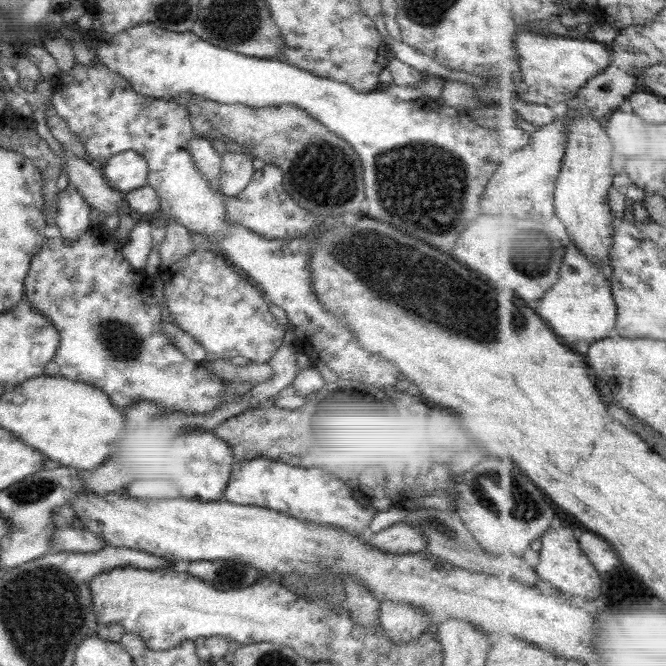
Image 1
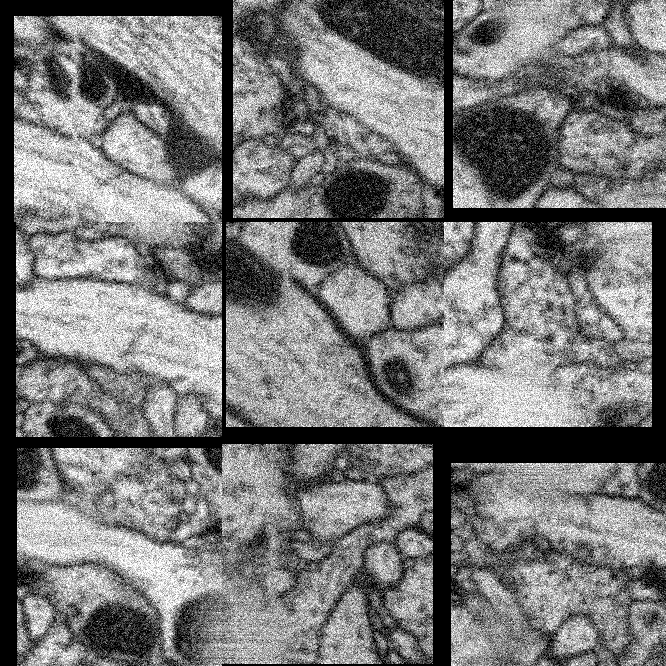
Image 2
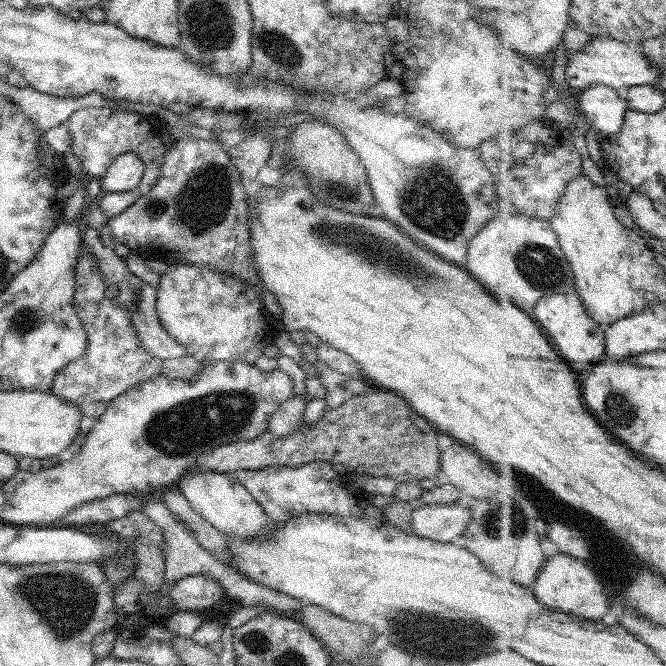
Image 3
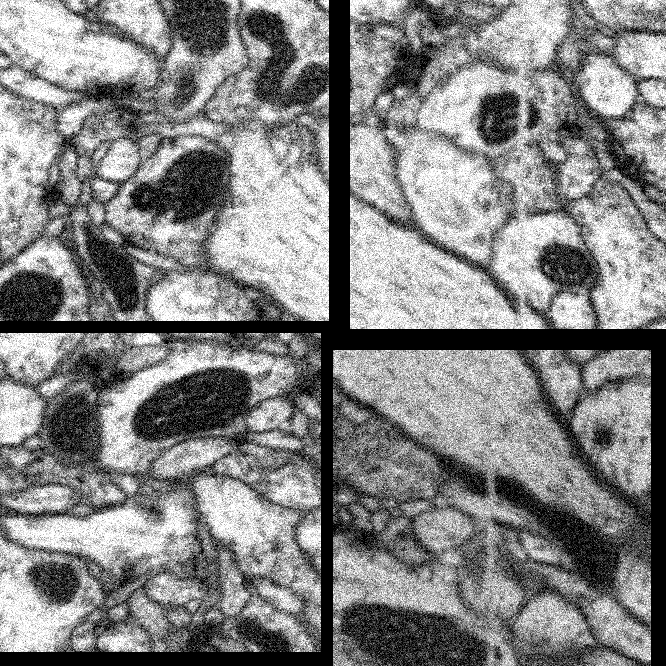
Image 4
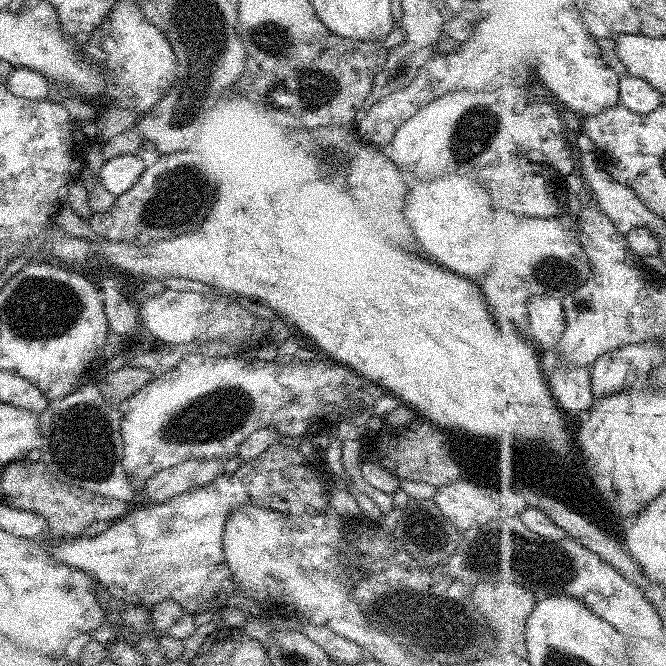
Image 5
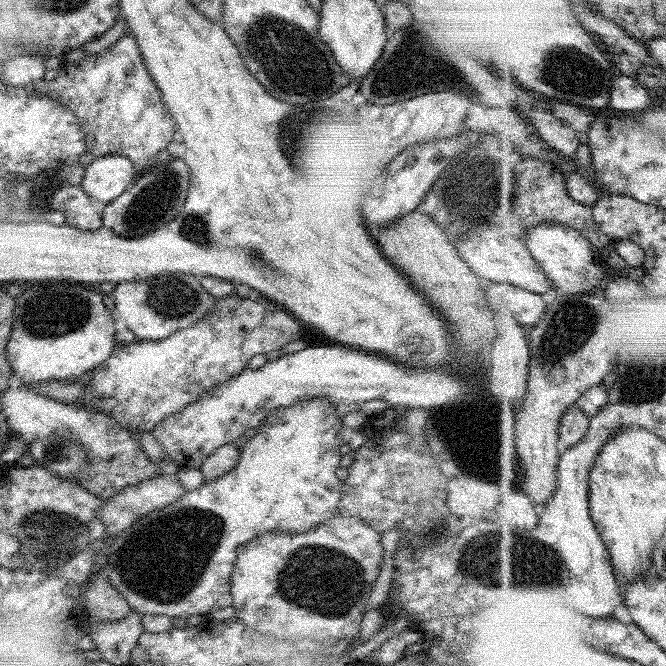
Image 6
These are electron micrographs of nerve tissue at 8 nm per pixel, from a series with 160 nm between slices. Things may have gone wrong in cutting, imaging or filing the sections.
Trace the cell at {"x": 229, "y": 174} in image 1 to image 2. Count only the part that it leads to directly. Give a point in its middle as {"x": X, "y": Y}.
{"x": 38, "y": 612}

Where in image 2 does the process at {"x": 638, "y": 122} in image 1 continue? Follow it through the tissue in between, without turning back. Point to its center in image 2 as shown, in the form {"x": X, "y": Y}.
{"x": 385, "y": 562}

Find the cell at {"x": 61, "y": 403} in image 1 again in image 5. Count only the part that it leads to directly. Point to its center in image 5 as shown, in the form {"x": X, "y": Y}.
{"x": 0, "y": 432}

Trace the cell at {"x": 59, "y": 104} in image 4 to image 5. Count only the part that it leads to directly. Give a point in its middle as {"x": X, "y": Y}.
{"x": 27, "y": 84}

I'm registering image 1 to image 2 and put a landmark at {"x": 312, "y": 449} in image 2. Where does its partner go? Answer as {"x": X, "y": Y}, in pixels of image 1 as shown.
{"x": 545, "y": 8}

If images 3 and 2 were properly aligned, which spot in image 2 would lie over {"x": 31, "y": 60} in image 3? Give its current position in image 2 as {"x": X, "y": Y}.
{"x": 482, "y": 522}

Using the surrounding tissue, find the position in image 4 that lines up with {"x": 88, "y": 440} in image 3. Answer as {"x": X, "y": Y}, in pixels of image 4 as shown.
{"x": 75, "y": 425}

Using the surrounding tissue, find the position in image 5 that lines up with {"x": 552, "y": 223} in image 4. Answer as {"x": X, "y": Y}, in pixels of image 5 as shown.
{"x": 535, "y": 228}

